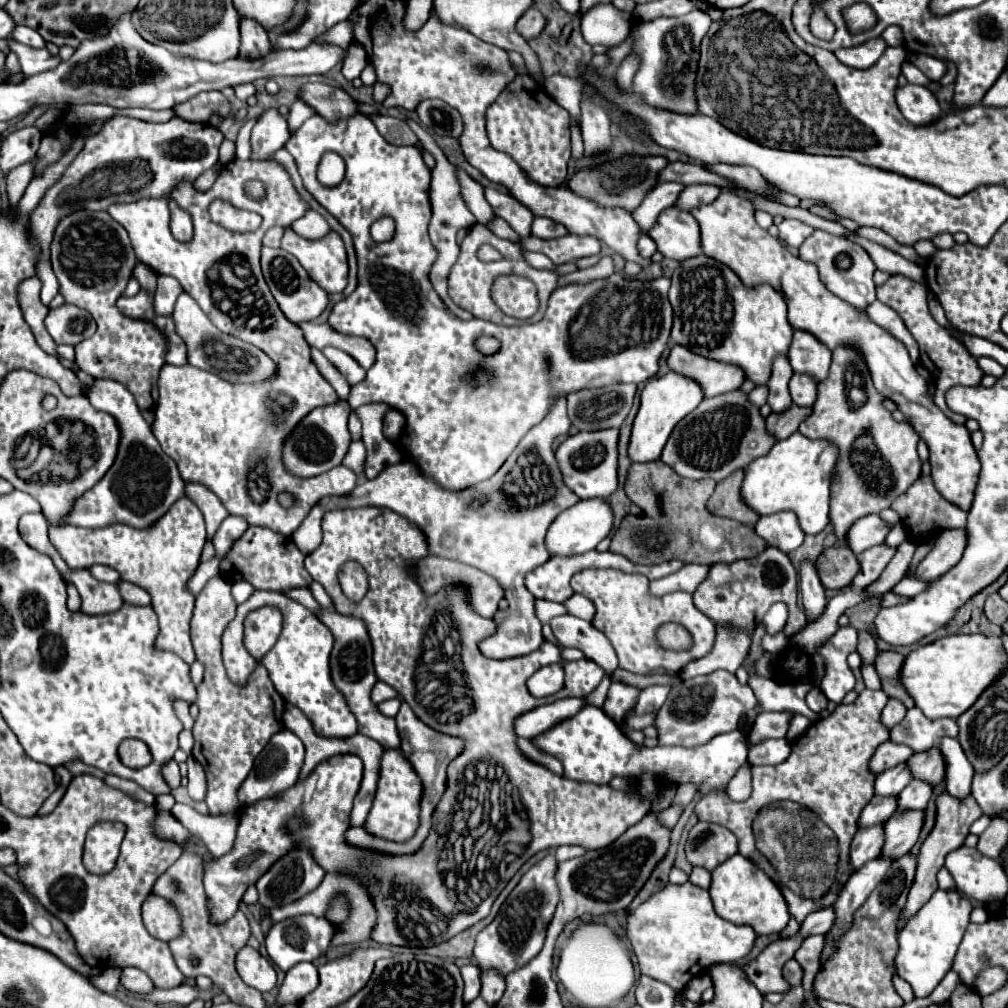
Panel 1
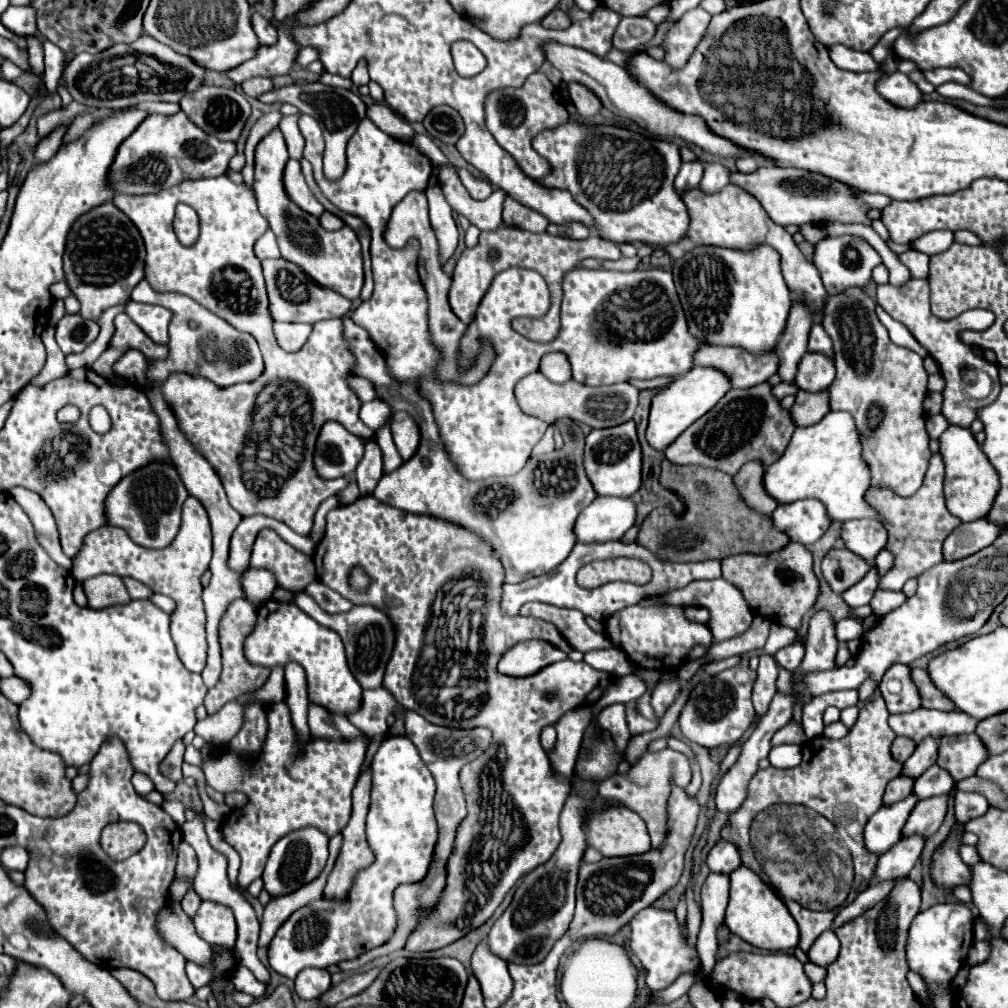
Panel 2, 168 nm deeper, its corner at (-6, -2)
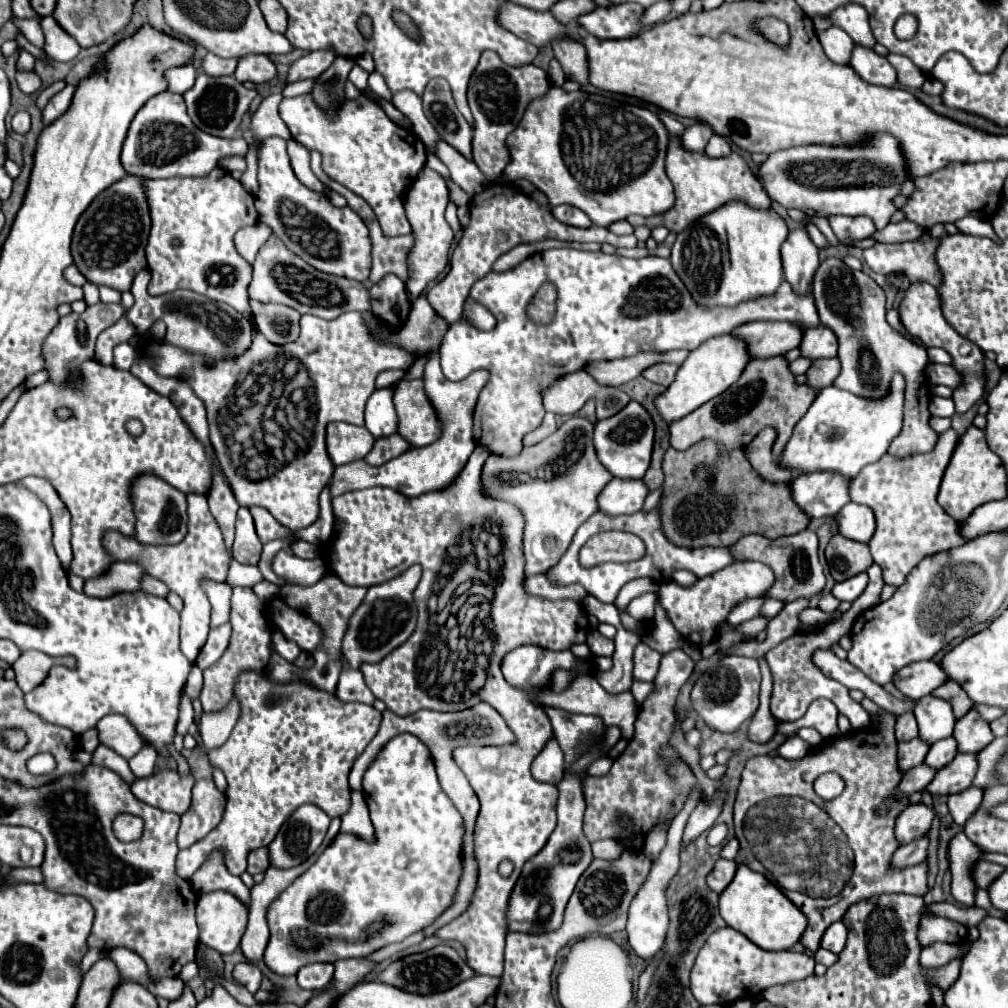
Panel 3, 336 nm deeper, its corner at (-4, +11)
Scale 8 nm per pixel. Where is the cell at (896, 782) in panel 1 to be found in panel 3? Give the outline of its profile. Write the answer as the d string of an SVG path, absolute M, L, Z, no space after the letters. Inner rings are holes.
M924 696L922 700L918 700L914 708L914 716L918 720L920 738L926 740L928 746L932 746L936 740L952 736L956 718L954 718L952 706L946 700Z

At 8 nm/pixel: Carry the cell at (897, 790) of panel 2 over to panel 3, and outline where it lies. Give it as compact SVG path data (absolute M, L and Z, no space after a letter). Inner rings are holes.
M914 738L910 742L900 742L898 744L898 770L908 772L910 768L922 764L926 754L928 754L928 746L920 738Z

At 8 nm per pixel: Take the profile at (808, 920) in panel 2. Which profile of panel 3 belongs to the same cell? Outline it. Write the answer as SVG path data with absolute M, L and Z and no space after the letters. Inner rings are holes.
M880 714L876 718L878 718L876 728L856 730L848 736L842 734L834 740L826 740L826 744L812 748L800 760L786 760L782 756L772 756L772 754L752 756L744 766L742 782L740 782L738 792L736 792L734 834L740 842L740 852L736 856L738 864L752 864L752 860L754 860L754 854L752 854L750 846L746 844L744 834L742 834L742 820L744 820L750 806L754 806L756 802L762 802L766 798L772 798L772 796L800 796L800 798L812 800L822 810L826 810L828 816L848 836L850 848L854 850L854 874L852 874L848 886L836 898L826 898L826 900L824 898L810 898L810 896L800 894L800 892L784 890L784 894L808 918L808 926L806 926L806 932L802 934L800 942L804 944L804 948L808 948L812 952L818 950L824 930L832 922L840 920L846 914L848 906L852 906L854 902L860 902L860 900L866 900L870 896L878 896L884 892L904 892L904 894L924 896L928 890L928 886L926 886L926 862L922 862L918 866L904 868L904 870L892 870L890 868L890 858L892 858L894 850L898 848L898 842L894 838L894 820L908 806L908 802L902 800L902 804L898 804L888 816L876 814L882 800L886 796L890 796L890 792L894 792L894 788L898 786L898 782L902 778L902 774L898 772L898 762L896 762L896 754L898 754L898 742L894 738L894 720L896 718L892 714ZM830 770L838 772L844 778L846 788L838 798L824 800L814 792L812 784L814 784L818 774L830 772Z

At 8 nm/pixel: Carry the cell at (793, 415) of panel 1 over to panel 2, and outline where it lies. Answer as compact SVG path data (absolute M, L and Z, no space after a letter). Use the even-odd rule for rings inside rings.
M826 389L818 391L818 393L798 391L796 403L790 411L792 411L792 417L794 417L798 427L814 425L816 421L820 421L830 411L830 395Z

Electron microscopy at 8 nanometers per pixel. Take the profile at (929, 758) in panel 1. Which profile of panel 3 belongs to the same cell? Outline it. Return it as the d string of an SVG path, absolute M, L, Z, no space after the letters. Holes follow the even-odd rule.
M970 710L966 716L956 720L952 736L958 742L958 752L960 754L980 752L982 748L986 748L994 740L994 734L990 732L988 722L982 720L976 710L974 712Z

